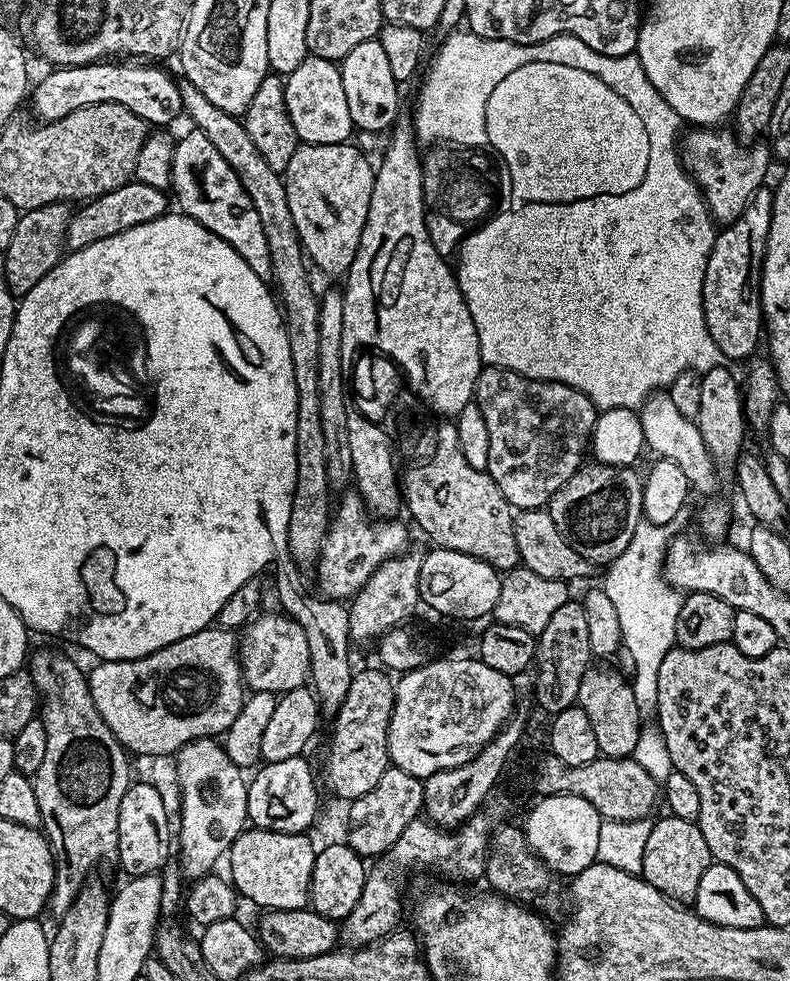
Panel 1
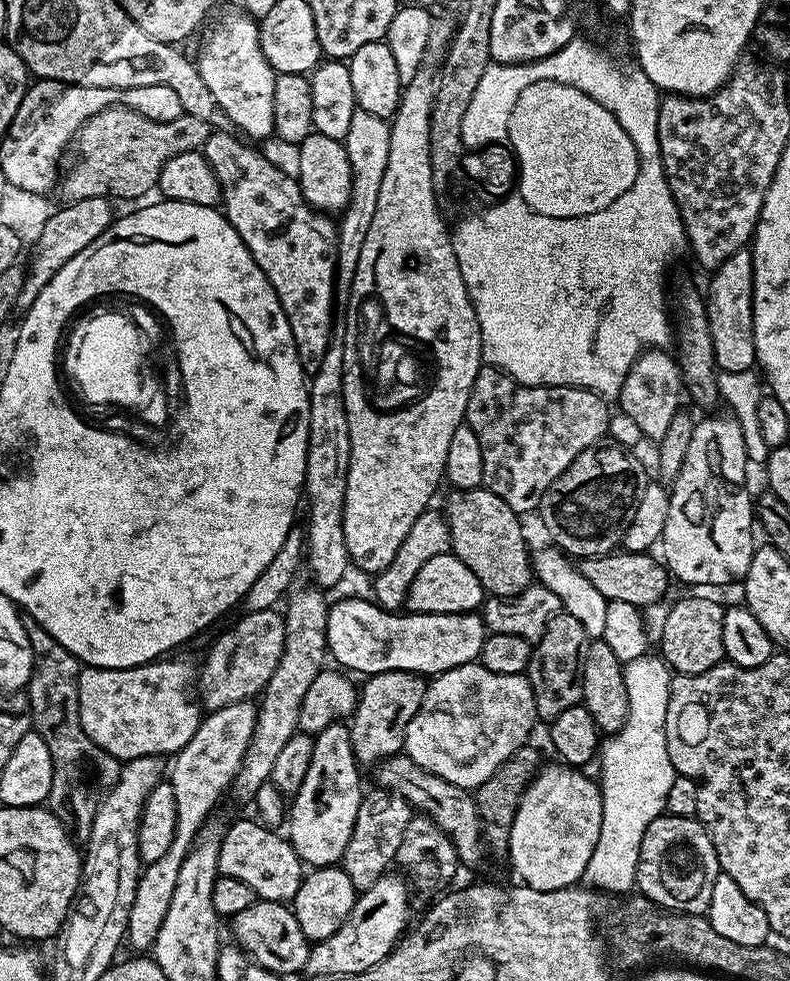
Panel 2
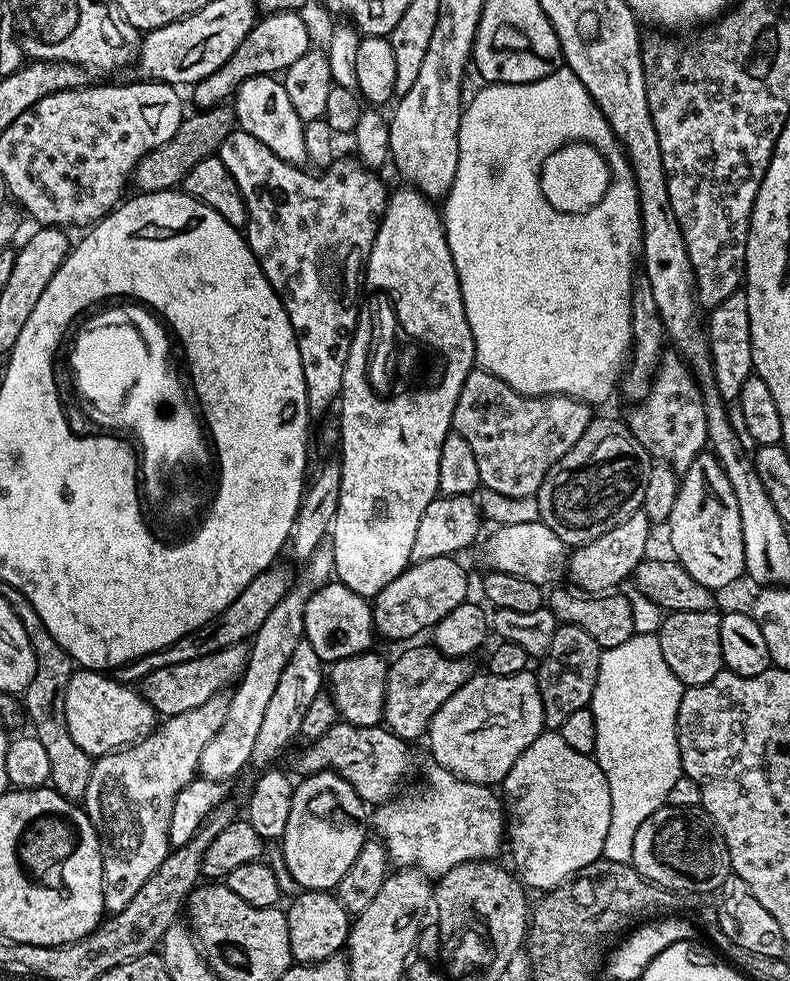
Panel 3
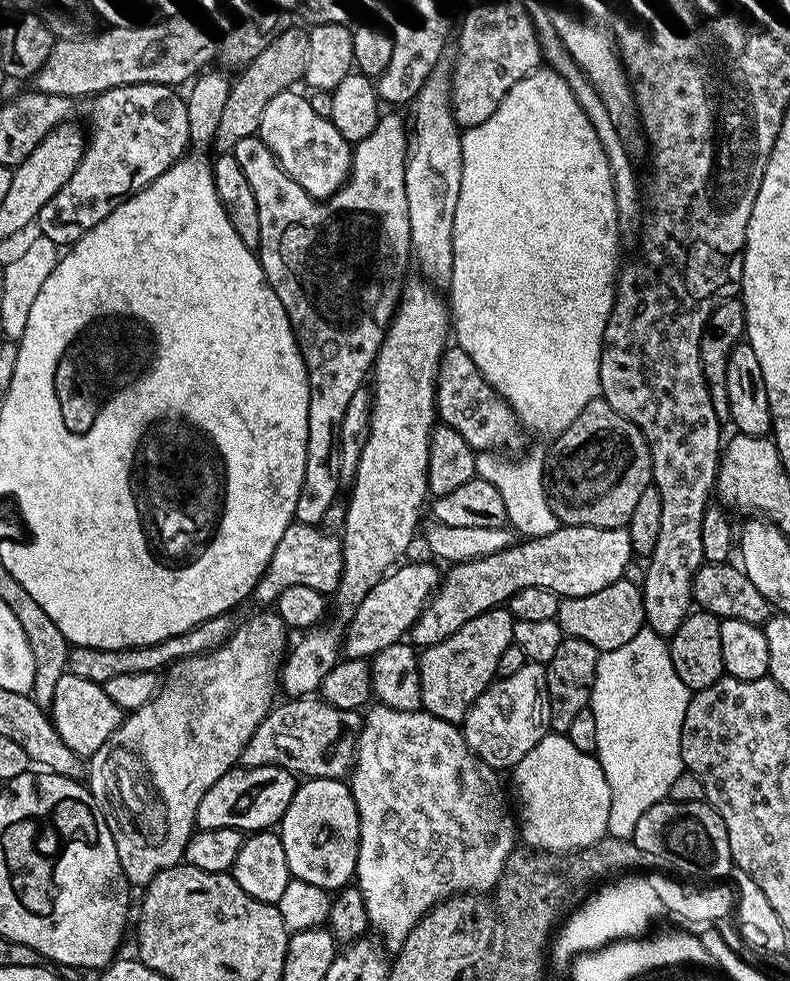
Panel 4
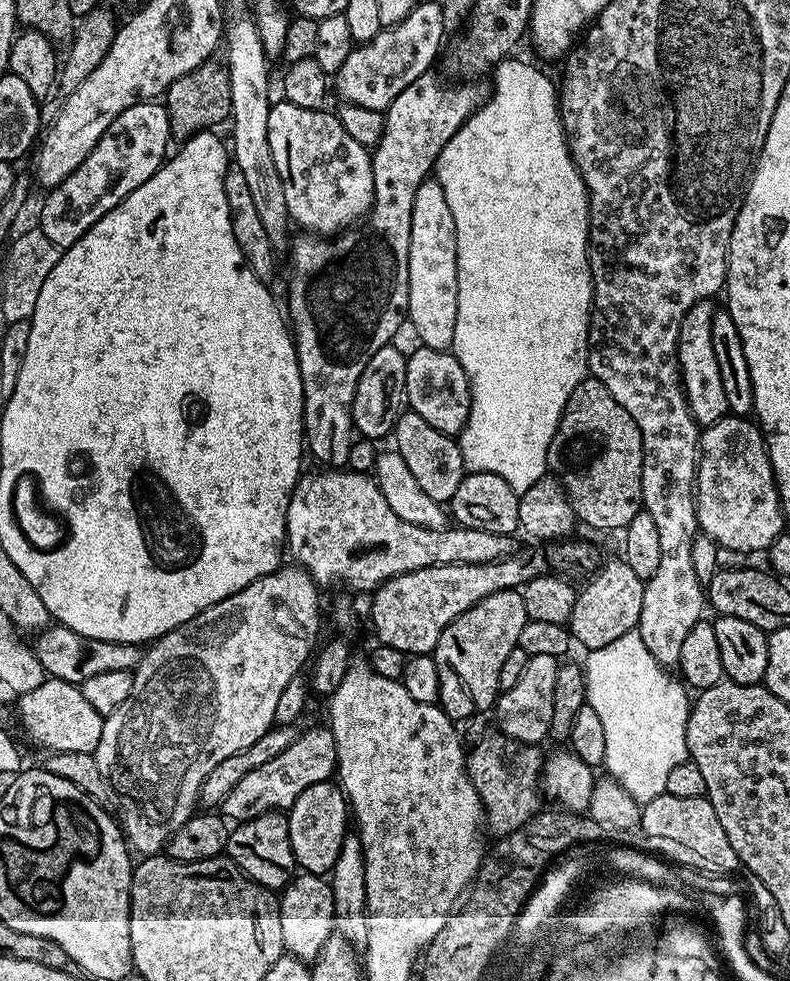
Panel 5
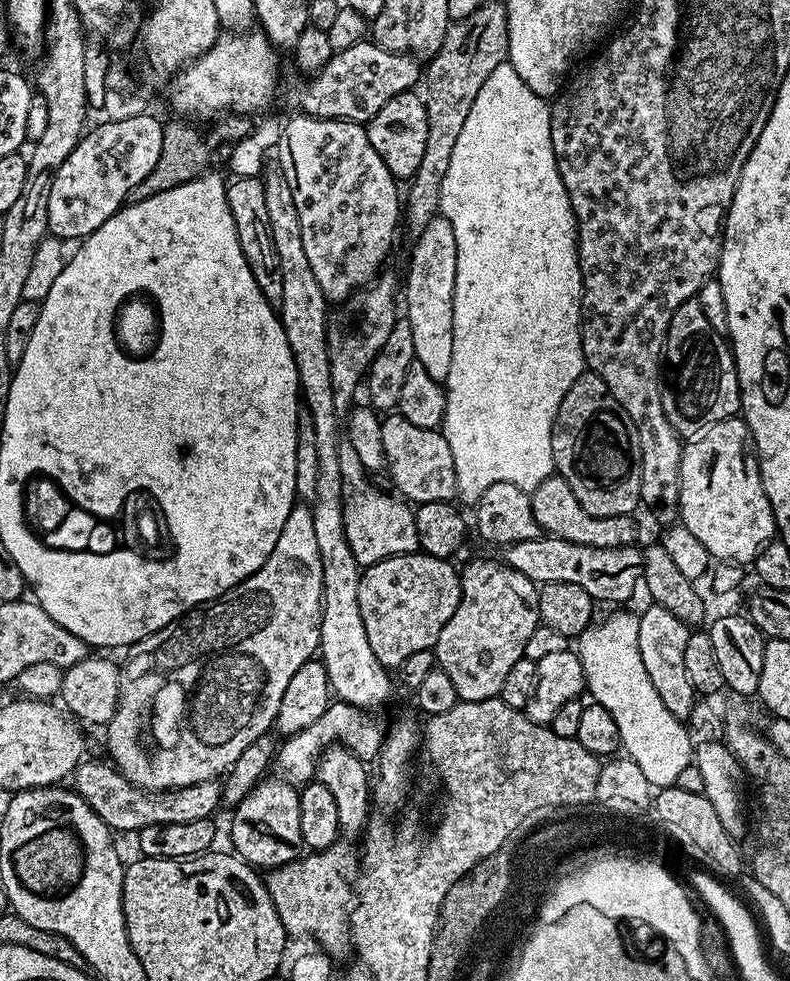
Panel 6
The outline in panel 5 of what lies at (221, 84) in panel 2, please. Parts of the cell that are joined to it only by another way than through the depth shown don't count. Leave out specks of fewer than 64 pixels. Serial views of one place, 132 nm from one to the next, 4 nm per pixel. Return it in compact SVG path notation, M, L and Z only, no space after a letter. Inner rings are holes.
M276 102L270 110L268 133L293 225L301 224L305 233L331 238L367 217L374 198L372 154L346 134L339 115Z

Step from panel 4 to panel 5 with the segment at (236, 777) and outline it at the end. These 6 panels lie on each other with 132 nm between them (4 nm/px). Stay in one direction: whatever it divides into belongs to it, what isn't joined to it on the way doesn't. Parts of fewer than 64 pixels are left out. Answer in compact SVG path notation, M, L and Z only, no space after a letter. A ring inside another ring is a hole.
M324 727L312 728L309 732L302 733L301 736L299 733L293 739L292 744L286 746L286 750L282 750L282 754L278 754L278 758L270 758L270 762L265 762L263 766L258 766L258 770L250 770L250 774L246 774L246 778L242 778L242 782L238 782L238 786L234 786L234 790L230 790L230 794L226 794L222 805L223 815L229 821L243 822L258 818L267 812L287 810L296 801L298 794L302 794L302 790L306 790L315 784L331 781L336 771L336 743L331 731Z

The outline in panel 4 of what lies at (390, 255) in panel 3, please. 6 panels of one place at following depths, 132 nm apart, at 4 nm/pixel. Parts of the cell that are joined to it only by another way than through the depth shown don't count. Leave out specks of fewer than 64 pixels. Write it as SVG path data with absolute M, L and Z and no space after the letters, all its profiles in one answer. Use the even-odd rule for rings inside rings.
M415 278L416 280L409 279L407 283L401 287L400 290L400 303L396 305L396 315L392 317L392 323L388 325L384 341L380 347L380 353L376 356L376 363L374 371L371 373L370 384L371 393L371 416L369 418L369 438L366 440L365 449L361 452L361 460L357 464L357 474L354 481L350 485L352 497L348 500L348 509L344 512L344 536L342 535L342 551L344 553L344 568L340 571L340 582L336 585L335 592L330 596L330 615L327 618L320 620L319 623L313 624L310 628L303 633L304 636L296 645L287 649L286 655L280 666L280 674L278 677L278 688L285 697L311 697L313 694L319 693L320 686L323 679L326 678L330 670L335 667L342 656L342 649L344 647L344 636L348 633L350 622L354 618L354 614L358 606L361 605L362 598L366 596L379 580L383 580L386 573L401 559L400 555L407 550L412 544L412 535L416 532L416 523L420 520L420 507L425 504L429 499L430 493L428 490L428 451L430 450L430 438L432 437L432 429L437 423L438 417L436 415L436 375L438 374L438 366L440 359L444 353L444 349L449 347L450 344L450 308L437 292L433 285L429 284L423 278Z

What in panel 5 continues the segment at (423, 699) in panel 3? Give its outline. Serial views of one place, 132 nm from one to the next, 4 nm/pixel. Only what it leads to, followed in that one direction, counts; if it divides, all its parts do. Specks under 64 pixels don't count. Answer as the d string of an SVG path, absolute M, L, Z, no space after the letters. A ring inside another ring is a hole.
M507 588L482 598L466 610L438 638L434 649L438 666L439 705L453 721L461 722L472 716L476 708L484 712L493 707L500 695L500 675L510 650L517 648L519 635L529 618L519 591Z

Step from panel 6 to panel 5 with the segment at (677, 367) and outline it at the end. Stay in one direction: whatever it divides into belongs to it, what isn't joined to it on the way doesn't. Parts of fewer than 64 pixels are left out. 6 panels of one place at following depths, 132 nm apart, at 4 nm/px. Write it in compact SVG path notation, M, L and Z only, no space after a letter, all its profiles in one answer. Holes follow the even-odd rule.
M711 299L699 300L682 318L682 326L678 330L678 346L676 357L680 363L680 385L684 388L684 396L688 399L688 408L692 417L701 426L718 422L729 415L726 393L722 387L722 377L718 371L718 358L714 355L714 341L710 332L710 322L714 322L717 305Z

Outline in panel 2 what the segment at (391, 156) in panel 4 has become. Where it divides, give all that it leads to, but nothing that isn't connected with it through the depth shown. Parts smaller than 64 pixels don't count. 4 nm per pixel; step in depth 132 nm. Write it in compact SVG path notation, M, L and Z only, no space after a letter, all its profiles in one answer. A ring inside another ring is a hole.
M213 131L202 149L204 157L208 159L220 180L222 211L232 223L233 230L240 235L242 242L250 250L254 262L258 262L262 274L266 274L270 286L274 286L274 294L278 294L278 302L282 302L282 310L290 322L300 363L305 366L315 366L320 363L322 354L326 354L332 337L334 323L332 312L334 313L336 298L337 225L331 215L317 211L305 203L300 193L300 183L291 171L283 172L274 161L267 160L258 149L251 148L256 146L243 139L235 140L231 136L233 133L228 132Z

